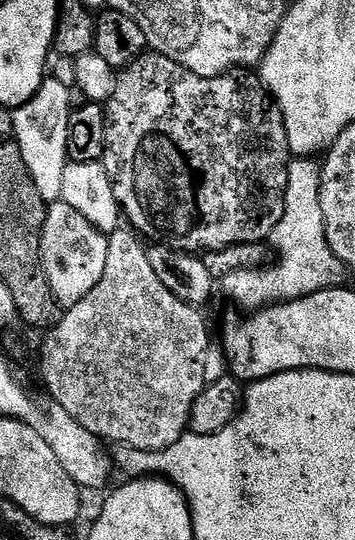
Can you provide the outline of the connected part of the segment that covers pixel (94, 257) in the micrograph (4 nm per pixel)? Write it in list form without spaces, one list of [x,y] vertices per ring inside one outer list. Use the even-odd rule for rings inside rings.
[[[58,201],[48,206],[42,227],[43,269],[55,299],[68,309],[81,301],[100,282],[108,258],[108,236],[96,229],[71,205]]]

